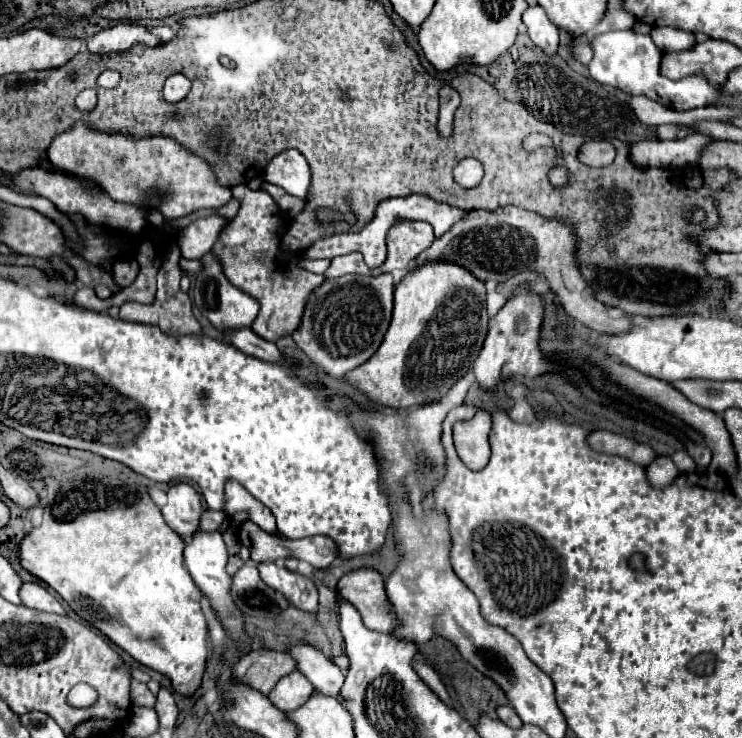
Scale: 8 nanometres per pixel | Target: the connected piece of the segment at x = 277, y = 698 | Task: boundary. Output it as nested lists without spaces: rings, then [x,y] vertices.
[[[293,672],[291,676],[285,676],[277,682],[277,686],[267,694],[271,704],[279,710],[293,710],[299,708],[309,692],[313,692],[313,686],[301,676],[301,672]]]

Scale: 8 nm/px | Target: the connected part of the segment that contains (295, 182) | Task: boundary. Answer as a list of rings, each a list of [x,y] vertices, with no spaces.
[[[285,150],[277,154],[261,174],[263,180],[285,188],[289,194],[303,198],[307,196],[307,188],[311,184],[311,172],[305,156],[299,150]]]

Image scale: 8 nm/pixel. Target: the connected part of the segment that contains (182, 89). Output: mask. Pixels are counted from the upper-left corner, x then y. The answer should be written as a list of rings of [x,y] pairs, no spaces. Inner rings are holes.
[[[173,74],[173,76],[169,76],[169,80],[165,82],[163,96],[165,96],[165,100],[169,100],[169,102],[179,102],[179,100],[183,100],[183,98],[189,94],[189,88],[191,88],[191,84],[189,84],[189,80],[187,80],[185,76]]]

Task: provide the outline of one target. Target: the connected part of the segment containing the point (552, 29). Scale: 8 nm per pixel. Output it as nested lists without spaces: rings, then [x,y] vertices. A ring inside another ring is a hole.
[[[529,6],[523,12],[523,22],[529,30],[531,40],[545,52],[555,54],[559,46],[559,30],[557,26],[547,18],[545,10],[541,6]]]

